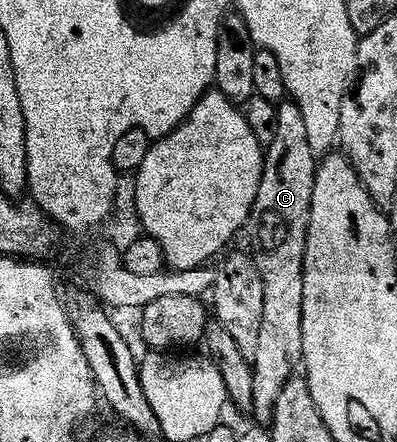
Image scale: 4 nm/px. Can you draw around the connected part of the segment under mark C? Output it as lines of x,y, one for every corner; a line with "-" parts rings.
295,100
279,102
278,135
274,135
274,143
266,147
264,174
254,210
256,241
260,244
260,250
255,250
254,256
258,271
262,271
262,283
266,283
266,312
259,347
254,353
252,409
260,423
268,423
275,418
276,404
297,372
304,351
304,256
308,250
308,228
317,168
318,158
314,151
310,151
310,135
306,135
306,119
302,111

